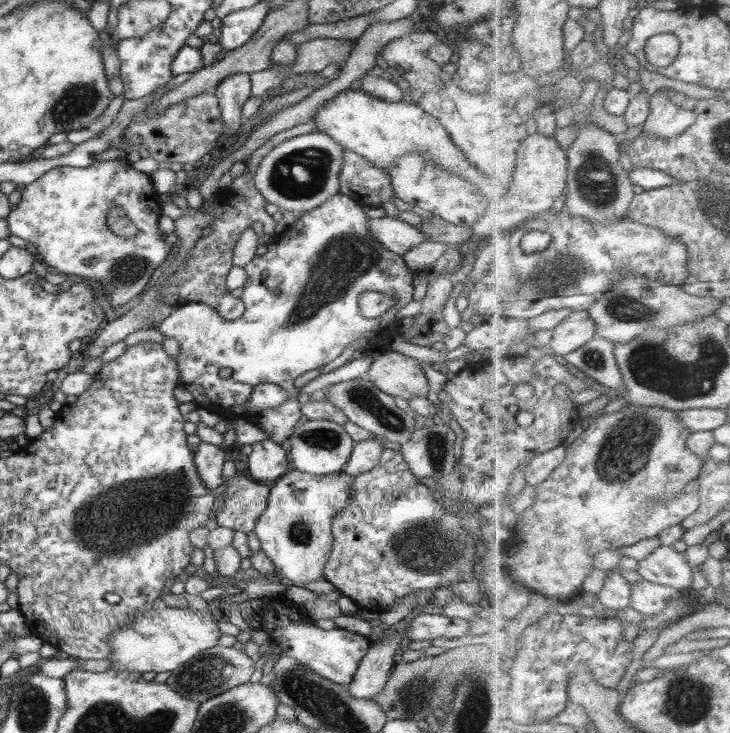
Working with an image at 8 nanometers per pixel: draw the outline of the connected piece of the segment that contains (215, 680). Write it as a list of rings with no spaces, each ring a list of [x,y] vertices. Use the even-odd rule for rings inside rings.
[[[218,644],[198,653],[195,658],[171,671],[172,674],[165,684],[178,692],[180,696],[201,704],[232,687],[247,683],[256,668],[254,663],[254,660],[248,657],[244,650]]]

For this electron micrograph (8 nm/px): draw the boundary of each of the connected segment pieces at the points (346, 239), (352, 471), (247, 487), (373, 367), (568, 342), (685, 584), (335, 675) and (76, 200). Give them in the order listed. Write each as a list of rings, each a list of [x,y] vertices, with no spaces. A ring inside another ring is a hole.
[[[338,193],[338,194],[335,194],[335,195],[334,195],[334,196],[332,196],[332,197],[330,197],[330,198],[329,198],[329,199],[328,199],[328,200],[327,200],[327,201],[324,201],[324,203],[322,203],[322,205],[320,205],[320,206],[317,206],[317,207],[316,207],[316,208],[314,208],[314,209],[312,209],[312,210],[311,210],[311,211],[308,211],[308,212],[305,212],[305,213],[300,213],[300,214],[297,214],[297,218],[296,218],[296,221],[297,221],[297,223],[295,223],[295,224],[293,224],[293,225],[292,225],[292,226],[290,226],[290,227],[288,227],[288,228],[287,228],[287,229],[286,229],[286,230],[284,230],[284,231],[283,231],[283,232],[282,232],[282,233],[280,233],[280,234],[279,234],[279,235],[277,235],[277,238],[276,238],[276,239],[275,239],[275,240],[274,240],[274,241],[273,241],[273,242],[272,242],[272,243],[271,243],[271,244],[270,244],[270,245],[268,245],[268,246],[267,246],[267,252],[266,252],[266,253],[265,253],[265,254],[263,254],[263,255],[261,255],[261,256],[258,256],[258,255],[256,255],[256,256],[255,256],[255,257],[254,257],[254,258],[253,258],[253,259],[252,259],[252,260],[251,260],[251,261],[250,261],[250,262],[249,262],[249,263],[248,263],[248,264],[246,264],[246,266],[243,266],[243,267],[244,267],[244,268],[245,268],[245,271],[246,271],[246,272],[247,272],[247,284],[246,284],[246,285],[245,285],[245,286],[244,286],[244,294],[243,294],[243,295],[242,295],[242,297],[241,297],[241,298],[242,298],[242,300],[243,300],[243,304],[244,304],[244,305],[245,305],[245,312],[244,312],[244,315],[243,315],[243,316],[240,316],[240,318],[238,318],[238,319],[237,319],[237,320],[232,320],[232,321],[228,321],[228,320],[225,320],[225,319],[224,319],[224,318],[222,318],[222,316],[220,316],[220,314],[218,314],[218,312],[217,312],[217,311],[216,311],[216,310],[215,310],[215,309],[214,309],[214,308],[213,308],[213,307],[210,307],[210,306],[209,306],[209,305],[206,305],[206,304],[201,304],[201,303],[200,303],[200,302],[190,302],[190,303],[187,303],[187,304],[184,304],[184,305],[176,305],[176,306],[175,306],[175,307],[174,307],[174,308],[173,308],[173,312],[172,312],[172,313],[171,313],[171,314],[170,314],[170,315],[169,315],[169,316],[168,316],[168,317],[167,317],[167,318],[164,318],[164,319],[163,319],[163,320],[161,320],[161,322],[160,322],[160,323],[159,323],[159,325],[158,325],[158,326],[157,326],[157,327],[156,327],[156,329],[157,329],[157,330],[158,330],[158,331],[159,331],[159,332],[160,332],[160,333],[162,333],[162,334],[164,334],[164,335],[165,335],[165,336],[166,336],[166,337],[169,337],[169,338],[174,338],[174,339],[175,339],[175,340],[176,340],[176,341],[177,341],[177,342],[178,342],[178,345],[179,345],[179,348],[180,348],[180,353],[179,353],[179,354],[178,354],[178,357],[177,357],[177,359],[176,359],[176,360],[177,360],[177,369],[178,369],[178,370],[179,370],[179,380],[180,380],[180,382],[179,382],[179,384],[180,384],[180,385],[181,385],[181,386],[183,386],[183,387],[184,387],[184,388],[186,388],[186,390],[189,390],[189,391],[190,391],[190,392],[191,392],[191,393],[192,393],[192,396],[193,396],[193,397],[194,397],[194,399],[193,399],[193,400],[194,400],[194,401],[193,401],[193,402],[194,402],[194,403],[196,403],[196,404],[197,404],[197,406],[198,406],[198,407],[202,407],[202,408],[205,408],[205,409],[207,409],[207,410],[208,410],[208,411],[209,411],[209,412],[212,412],[212,413],[215,413],[215,414],[218,414],[218,415],[219,415],[219,416],[222,416],[222,419],[223,419],[223,420],[224,420],[224,419],[225,419],[225,420],[229,420],[229,421],[234,421],[234,420],[235,420],[235,419],[237,419],[237,418],[240,418],[240,417],[241,417],[241,418],[242,418],[242,419],[246,419],[246,420],[249,420],[249,421],[250,421],[250,422],[251,422],[251,423],[253,423],[253,424],[254,424],[254,425],[255,425],[255,426],[258,426],[258,427],[259,427],[259,428],[260,428],[260,429],[261,429],[261,430],[262,430],[262,431],[263,431],[263,432],[264,432],[264,433],[266,433],[266,435],[269,435],[269,440],[270,440],[270,441],[272,441],[272,442],[276,442],[276,444],[281,444],[281,445],[287,445],[287,441],[288,441],[288,439],[289,439],[289,438],[290,438],[290,437],[289,437],[289,435],[290,435],[290,436],[291,436],[291,434],[292,434],[292,432],[293,432],[293,430],[294,430],[294,429],[295,429],[295,428],[296,428],[296,427],[297,427],[297,426],[298,426],[298,425],[299,425],[299,424],[300,424],[300,423],[301,423],[301,420],[302,420],[302,419],[303,419],[303,414],[302,414],[302,411],[301,411],[301,404],[300,404],[300,402],[299,402],[299,401],[298,401],[298,394],[299,394],[299,392],[300,392],[300,391],[301,391],[301,390],[300,390],[300,389],[299,389],[299,388],[298,388],[298,386],[297,386],[297,385],[296,385],[296,380],[298,380],[298,378],[300,378],[300,376],[302,376],[302,374],[304,374],[304,372],[308,372],[308,371],[311,371],[311,370],[314,370],[314,369],[321,369],[321,368],[323,368],[323,367],[324,367],[324,366],[325,366],[325,365],[327,365],[327,364],[328,364],[328,363],[330,363],[330,362],[332,362],[332,361],[334,361],[334,360],[335,360],[335,359],[336,359],[336,358],[338,358],[338,357],[339,357],[339,356],[340,356],[340,355],[341,355],[341,354],[342,354],[342,353],[343,353],[343,352],[344,352],[344,350],[345,350],[345,348],[346,348],[346,347],[348,347],[348,345],[350,345],[350,344],[351,344],[351,343],[353,343],[353,342],[354,342],[354,341],[356,341],[356,340],[357,340],[357,339],[358,339],[358,338],[360,338],[360,337],[363,337],[363,336],[366,336],[366,337],[367,337],[367,338],[368,338],[368,339],[369,339],[369,340],[370,340],[370,339],[371,339],[371,338],[376,338],[376,335],[377,335],[377,333],[379,333],[379,332],[380,332],[380,330],[384,330],[384,328],[388,328],[388,326],[392,326],[392,323],[394,323],[394,322],[395,322],[395,321],[397,321],[397,320],[398,320],[398,319],[395,319],[395,315],[396,315],[396,313],[398,313],[398,312],[399,312],[399,311],[400,311],[400,309],[402,309],[402,307],[404,307],[404,306],[405,306],[405,305],[406,305],[406,304],[407,304],[407,303],[410,303],[410,302],[411,302],[411,301],[412,301],[412,300],[413,300],[413,291],[414,291],[414,286],[413,286],[413,271],[411,271],[411,270],[410,270],[410,269],[409,269],[409,268],[408,268],[408,267],[407,267],[407,265],[406,265],[406,263],[405,263],[405,262],[404,262],[404,259],[403,259],[403,258],[402,258],[402,255],[399,255],[399,254],[396,254],[396,253],[394,253],[394,252],[390,252],[390,250],[388,250],[388,249],[387,249],[387,248],[386,248],[386,247],[385,247],[385,246],[384,246],[384,245],[382,245],[382,244],[380,244],[380,240],[378,240],[378,238],[374,238],[374,234],[372,234],[372,232],[370,232],[370,230],[368,230],[368,219],[370,219],[370,217],[369,217],[369,216],[368,216],[368,215],[367,215],[367,214],[366,214],[366,213],[365,213],[365,211],[364,211],[364,210],[363,210],[363,206],[362,206],[362,205],[361,205],[361,204],[360,204],[360,203],[359,203],[359,202],[356,202],[356,201],[355,201],[355,200],[354,200],[354,199],[353,199],[353,198],[350,198],[350,197],[349,197],[349,196],[346,196],[346,195],[344,195],[344,194],[342,194],[342,193]],[[364,292],[378,292],[378,293],[383,293],[383,294],[384,294],[384,295],[387,295],[387,296],[390,296],[390,297],[391,297],[391,298],[392,298],[392,299],[395,299],[395,304],[394,304],[394,305],[393,305],[393,306],[392,306],[392,307],[391,307],[391,308],[390,308],[390,309],[389,309],[389,310],[388,310],[388,311],[387,311],[387,312],[384,312],[384,314],[382,314],[382,316],[378,316],[378,318],[365,318],[365,317],[364,317],[364,316],[361,316],[361,313],[360,313],[360,310],[359,310],[359,305],[358,305],[358,298],[359,298],[359,294],[362,294],[362,293],[364,293]],[[221,368],[231,368],[231,369],[232,369],[232,372],[231,372],[231,376],[230,376],[230,378],[227,378],[227,379],[225,379],[225,378],[221,378],[221,377],[220,377],[220,376],[219,376],[219,371],[220,371],[220,370],[221,370]],[[260,383],[272,383],[272,384],[277,384],[277,385],[278,385],[278,386],[280,386],[280,387],[282,387],[282,388],[284,388],[284,390],[286,390],[286,392],[288,392],[288,394],[290,394],[290,397],[288,397],[288,399],[286,399],[286,401],[284,401],[284,403],[282,403],[282,404],[280,404],[280,405],[278,405],[278,406],[276,406],[276,407],[270,407],[270,408],[264,408],[264,409],[263,409],[263,410],[261,410],[261,411],[260,411],[260,412],[251,412],[251,410],[247,410],[247,412],[246,412],[246,411],[244,411],[244,412],[243,412],[243,413],[241,413],[241,415],[240,415],[240,417],[237,417],[237,415],[236,415],[236,414],[233,414],[233,412],[232,412],[232,410],[233,410],[233,409],[232,409],[232,406],[243,406],[243,405],[244,405],[244,404],[246,404],[246,402],[248,402],[248,400],[250,400],[250,394],[252,394],[252,391],[253,391],[253,390],[254,390],[254,387],[255,387],[255,386],[256,386],[256,385],[257,385],[257,384],[260,384]]]
[[[376,439],[355,442],[350,460],[346,461],[340,471],[352,477],[364,474],[380,463],[380,455],[384,449],[384,444]]]
[[[240,474],[226,479],[223,484],[226,490],[218,497],[214,510],[217,524],[246,534],[254,531],[256,521],[268,504],[270,488]]]
[[[391,347],[389,351],[381,350],[381,353],[377,353],[377,355],[373,357],[365,377],[391,397],[400,396],[400,398],[406,398],[406,400],[410,400],[412,397],[428,398],[430,384],[420,363],[414,358],[409,358],[395,351],[393,347]]]
[[[589,311],[573,313],[555,329],[550,343],[554,355],[562,358],[589,344],[598,336],[596,320]]]
[[[660,545],[640,561],[638,572],[643,579],[672,586],[683,592],[694,588],[694,568],[687,553],[678,551],[673,545]]]
[[[272,599],[264,606],[264,613],[261,614],[262,623],[259,630],[264,630],[272,641],[280,646],[282,655],[294,658],[308,670],[312,670],[332,682],[347,686],[354,679],[354,673],[371,647],[371,639],[364,635],[354,634],[336,626],[330,630],[319,628],[313,618],[300,611],[298,605],[290,599]]]
[[[128,159],[94,161],[86,168],[54,167],[27,184],[21,193],[20,203],[5,218],[10,234],[27,240],[32,250],[40,253],[42,261],[51,271],[74,278],[79,276],[96,280],[98,290],[101,284],[104,298],[114,307],[133,305],[140,294],[146,291],[146,285],[156,268],[172,254],[172,246],[166,243],[166,236],[158,229],[158,220],[162,215],[161,194],[152,186],[150,175],[133,168]],[[116,205],[124,207],[126,217],[137,226],[138,233],[134,237],[119,237],[108,226],[108,211]]]

